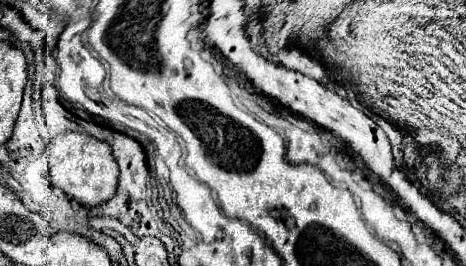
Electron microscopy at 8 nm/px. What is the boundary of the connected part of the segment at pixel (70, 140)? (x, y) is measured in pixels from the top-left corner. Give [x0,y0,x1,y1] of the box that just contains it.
[47,132,119,208]

